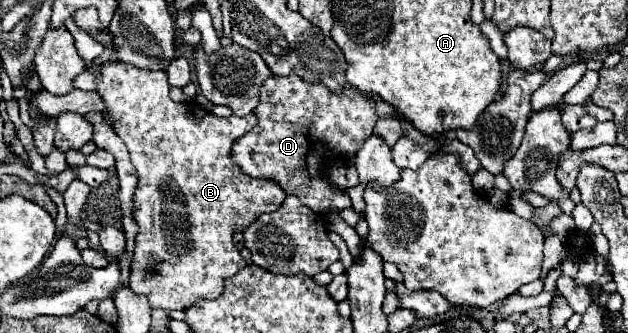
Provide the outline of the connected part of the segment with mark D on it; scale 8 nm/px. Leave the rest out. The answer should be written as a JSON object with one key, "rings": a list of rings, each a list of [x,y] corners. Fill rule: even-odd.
{"rings":[[[270,75],[260,89],[260,103],[254,109],[254,115],[258,119],[256,127],[252,131],[248,131],[246,135],[242,135],[238,141],[234,141],[230,157],[234,161],[234,165],[248,177],[252,179],[268,179],[268,181],[276,181],[286,195],[296,195],[300,197],[302,205],[314,209],[314,213],[318,215],[326,215],[332,211],[340,211],[340,209],[348,209],[352,207],[352,201],[348,197],[348,193],[338,191],[334,187],[334,183],[330,183],[328,179],[328,169],[326,167],[316,167],[318,165],[318,157],[316,153],[327,157],[350,157],[354,155],[362,143],[372,135],[372,129],[378,121],[376,115],[376,103],[372,97],[362,95],[358,89],[354,87],[344,87],[340,93],[334,93],[330,89],[326,89],[324,85],[318,83],[308,83],[302,81],[302,77],[298,75],[286,75],[286,77],[276,77]]]}

